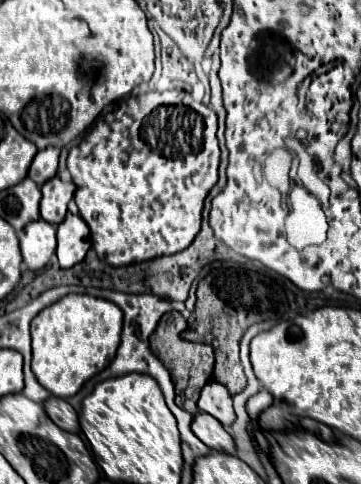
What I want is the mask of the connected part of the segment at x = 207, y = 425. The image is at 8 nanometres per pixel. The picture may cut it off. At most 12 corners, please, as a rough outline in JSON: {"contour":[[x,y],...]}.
{"contour":[[205,412],[191,428],[209,448],[235,454],[235,442],[217,418]]}

